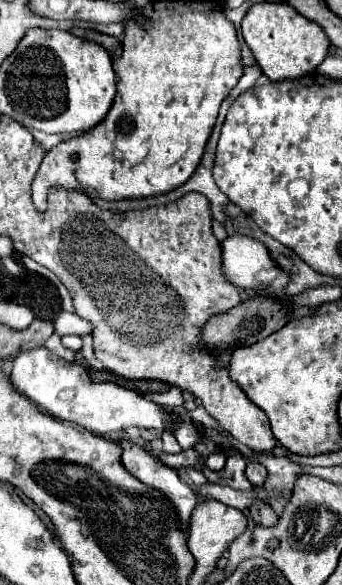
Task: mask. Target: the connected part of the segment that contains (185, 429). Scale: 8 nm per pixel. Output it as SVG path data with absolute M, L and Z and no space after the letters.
M180 423L180 425L176 425L174 437L182 445L182 449L193 448L199 440L198 431L192 423Z

